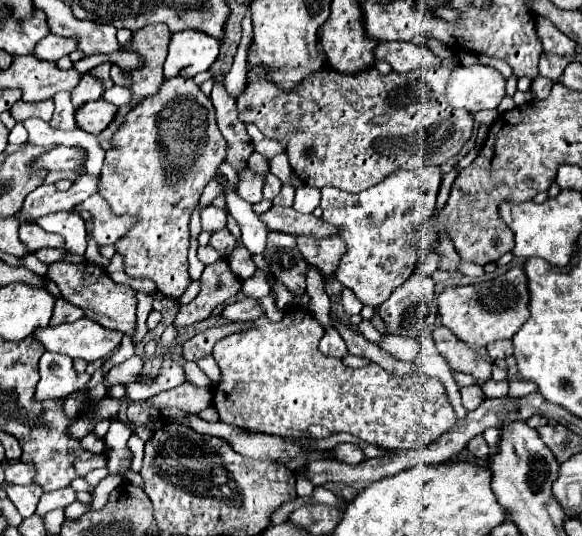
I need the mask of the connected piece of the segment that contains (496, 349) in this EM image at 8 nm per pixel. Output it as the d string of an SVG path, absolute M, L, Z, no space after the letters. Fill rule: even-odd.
M495 341L493 345L487 345L487 353L491 357L491 361L499 361L499 359L505 359L513 353L511 349L511 341Z

